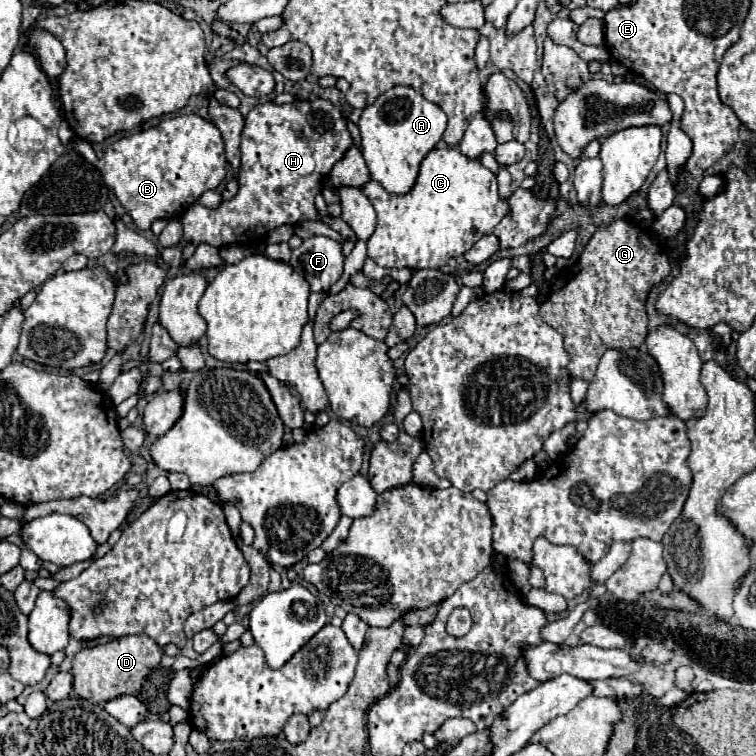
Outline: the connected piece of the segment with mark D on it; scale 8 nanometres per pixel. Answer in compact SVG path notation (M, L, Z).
M147 634L123 636L107 644L85 648L73 658L73 670L71 670L75 678L73 690L77 696L95 704L107 702L121 694L137 694L147 674L159 666L161 656L163 656L161 648Z

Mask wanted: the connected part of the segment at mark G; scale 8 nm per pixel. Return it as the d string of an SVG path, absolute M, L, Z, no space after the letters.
M615 220L609 226L597 230L591 240L587 242L583 254L579 256L575 268L569 268L567 274L563 274L563 282L557 282L551 290L551 296L545 304L540 305L539 314L551 328L555 328L563 340L565 348L571 356L571 362L567 364L571 376L581 376L587 382L593 378L599 358L607 348L639 348L645 342L647 336L647 314L645 314L645 300L649 290L659 284L663 278L669 276L669 260L667 254L659 250L649 250L647 234L643 234L639 228L631 226L625 220Z

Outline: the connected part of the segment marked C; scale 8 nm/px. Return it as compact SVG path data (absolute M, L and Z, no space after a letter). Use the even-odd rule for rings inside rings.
M457 148L431 150L407 196L385 192L375 180L363 188L363 194L377 212L377 230L367 242L367 254L381 268L443 268L451 258L467 254L479 238L493 234L493 228L509 214L509 202L497 190L497 176Z

